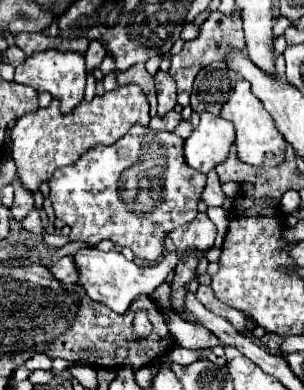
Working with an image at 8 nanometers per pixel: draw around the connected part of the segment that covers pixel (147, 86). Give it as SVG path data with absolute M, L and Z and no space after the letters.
M136 64L136 68L130 68L128 72L120 72L120 74L116 76L116 82L118 82L118 86L124 86L124 84L136 84L136 86L140 86L142 94L148 98L150 116L152 116L152 118L156 116L156 90L154 90L154 78L148 74L148 70L146 70L144 64Z

